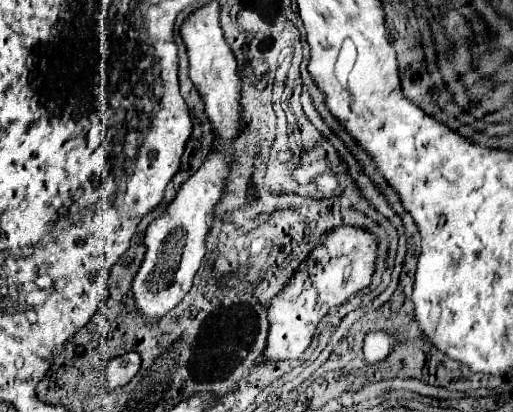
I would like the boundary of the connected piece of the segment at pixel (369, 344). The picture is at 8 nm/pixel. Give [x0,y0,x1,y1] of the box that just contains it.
[364,333,394,363]

